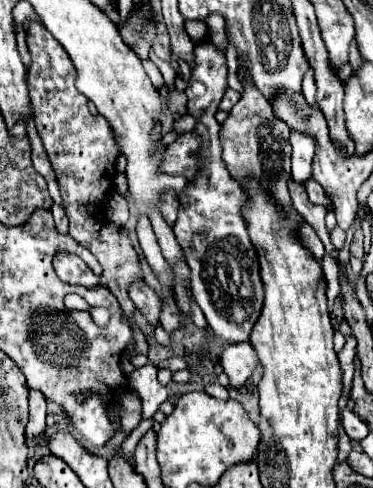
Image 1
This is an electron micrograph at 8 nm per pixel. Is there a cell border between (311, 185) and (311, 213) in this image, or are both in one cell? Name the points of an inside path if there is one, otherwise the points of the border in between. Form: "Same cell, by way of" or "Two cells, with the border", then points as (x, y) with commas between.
Two cells, with the border (304, 186), (304, 188), (306, 189), (306, 193), (308, 195), (308, 199), (312, 203), (314, 203), (314, 205), (322, 205), (323, 207), (325, 207)

